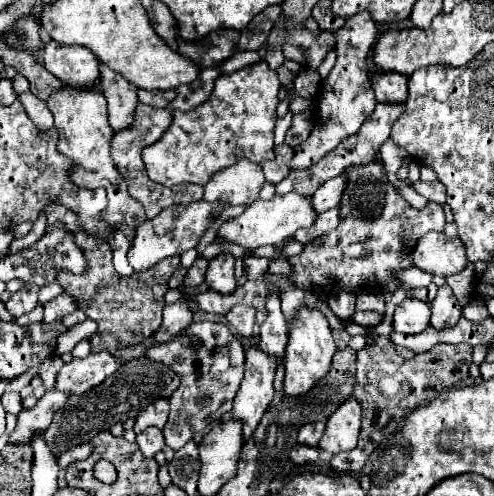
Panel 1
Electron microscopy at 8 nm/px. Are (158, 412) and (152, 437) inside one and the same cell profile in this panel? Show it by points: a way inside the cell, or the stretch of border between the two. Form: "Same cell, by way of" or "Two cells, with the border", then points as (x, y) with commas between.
Two cells, with the border (137, 435), (140, 434), (140, 432), (143, 432), (146, 428), (149, 428), (150, 426), (155, 426), (156, 428), (163, 429)

